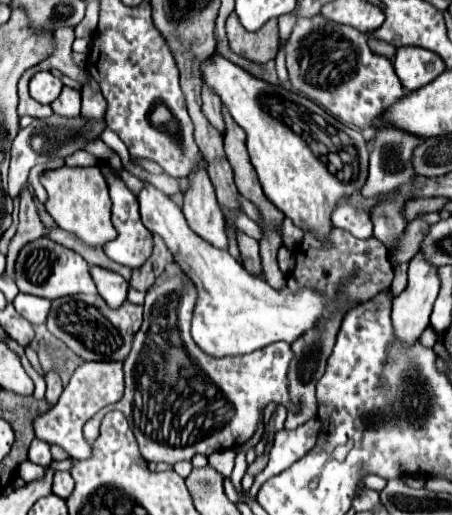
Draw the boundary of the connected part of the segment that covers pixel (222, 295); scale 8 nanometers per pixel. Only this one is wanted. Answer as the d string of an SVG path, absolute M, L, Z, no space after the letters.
M146 184L138 194L138 202L144 226L164 240L174 256L174 262L198 290L192 318L192 338L208 356L224 358L248 354L278 340L292 344L322 316L326 304L322 294L310 288L304 288L296 294L292 294L288 288L274 290L268 286L268 282L264 282L264 278L248 274L228 250L218 250L192 232L190 226L186 226L182 210L154 186Z

